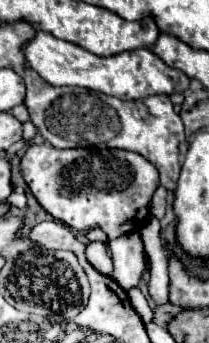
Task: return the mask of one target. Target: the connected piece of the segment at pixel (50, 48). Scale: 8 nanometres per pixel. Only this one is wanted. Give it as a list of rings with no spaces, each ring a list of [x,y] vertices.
[[[37,32],[35,38],[25,42],[21,48],[27,64],[53,86],[81,86],[87,90],[103,92],[121,100],[141,100],[153,94],[173,94],[189,88],[189,78],[169,68],[153,50],[139,48],[131,52],[121,52],[115,56],[95,56],[77,44],[59,40],[49,32]]]

